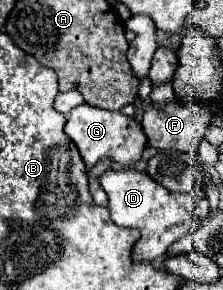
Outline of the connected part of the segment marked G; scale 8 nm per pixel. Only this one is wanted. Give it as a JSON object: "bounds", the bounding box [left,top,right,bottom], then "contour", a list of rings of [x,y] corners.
{"bounds":[65,104,147,168],"contour":[[[81,104],[81,106],[73,108],[73,112],[69,114],[67,124],[65,124],[65,134],[79,148],[87,168],[95,166],[97,160],[103,158],[103,156],[107,156],[107,158],[111,158],[119,164],[133,166],[141,158],[141,154],[147,146],[147,136],[143,132],[141,124],[135,118],[129,118],[121,112],[95,108],[95,106],[89,106],[89,104]]]}

